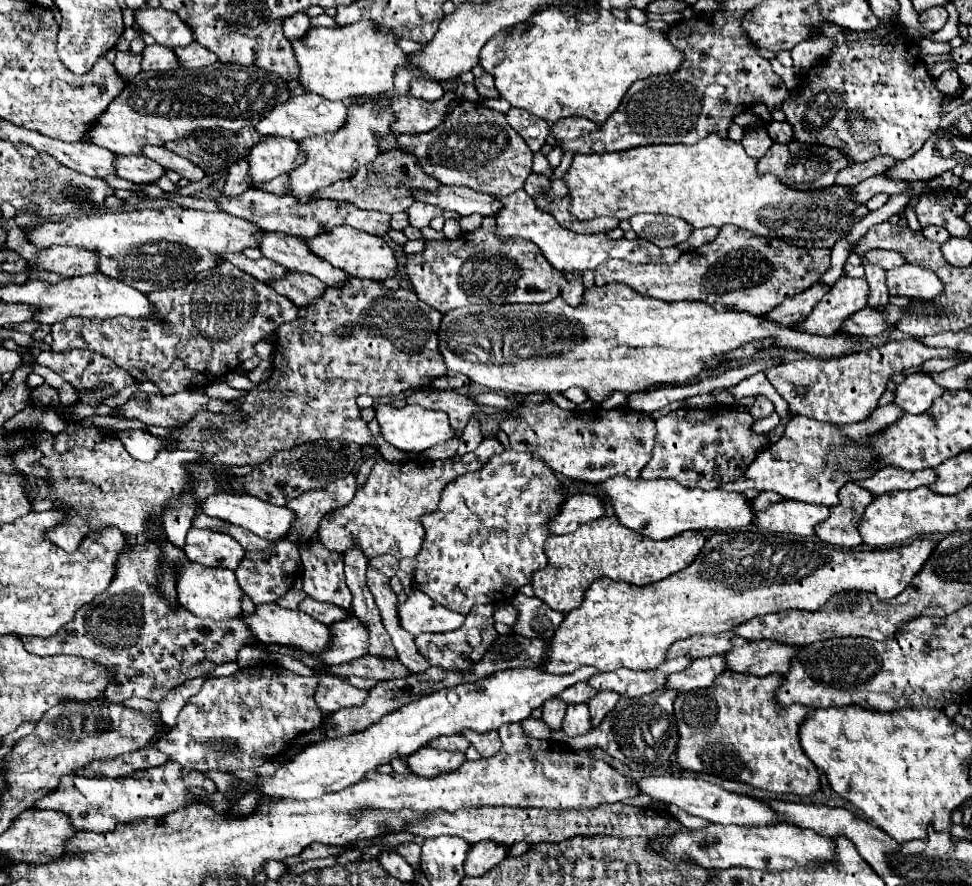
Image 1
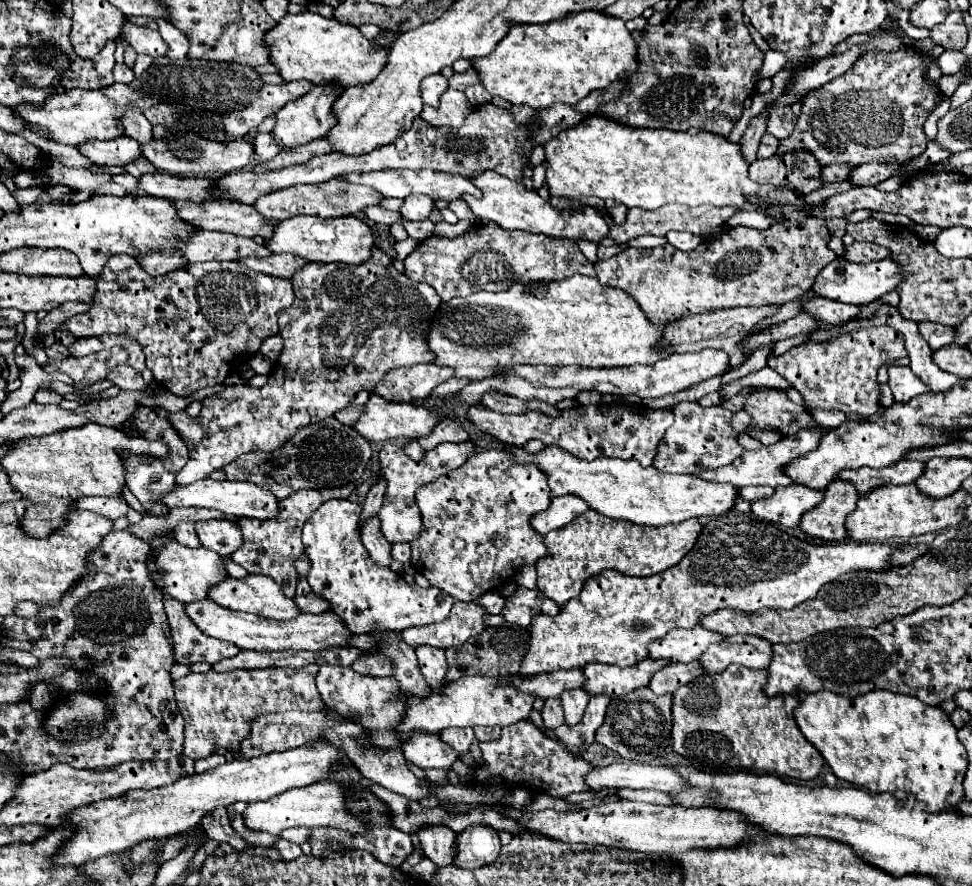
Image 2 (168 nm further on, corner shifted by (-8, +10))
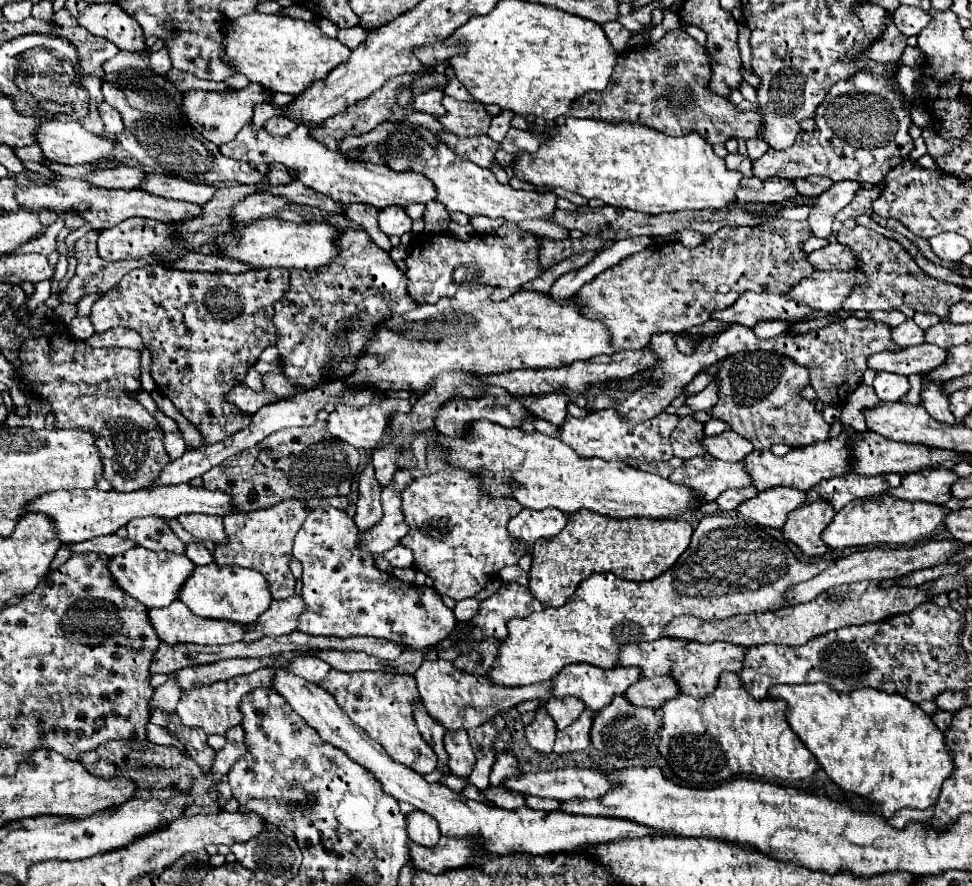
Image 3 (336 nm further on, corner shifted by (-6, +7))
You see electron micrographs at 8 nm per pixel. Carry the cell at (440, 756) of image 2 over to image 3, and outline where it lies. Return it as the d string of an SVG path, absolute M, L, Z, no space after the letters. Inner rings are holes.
M331 669L325 679L319 681L325 691L329 691L339 707L349 715L349 719L359 725L373 741L383 745L383 749L393 757L393 761L411 767L413 771L427 775L437 769L437 755L417 731L413 723L411 703L419 697L413 675L393 675L393 673L371 673L371 671L357 671L357 673L343 673Z

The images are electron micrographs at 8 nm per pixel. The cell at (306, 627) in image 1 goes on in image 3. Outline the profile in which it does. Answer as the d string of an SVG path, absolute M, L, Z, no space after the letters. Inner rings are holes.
M209 563L203 567L197 567L193 575L189 577L189 583L185 583L185 591L181 591L181 599L195 615L211 617L211 619L235 619L237 623L253 623L263 615L273 597L269 591L267 579L253 571L243 567L229 567L229 565L217 565Z

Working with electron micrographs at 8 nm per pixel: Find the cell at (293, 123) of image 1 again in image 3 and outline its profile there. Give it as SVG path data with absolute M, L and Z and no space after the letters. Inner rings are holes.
M249 83L239 91L189 91L183 95L183 113L189 125L193 125L207 141L215 143L217 147L231 143L239 129L245 127L253 119L253 107L259 103L267 103L271 91L261 87L261 83Z

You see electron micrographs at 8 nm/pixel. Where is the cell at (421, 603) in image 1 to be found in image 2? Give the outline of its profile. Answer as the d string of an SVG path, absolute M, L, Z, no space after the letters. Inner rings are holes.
M327 500L303 526L301 540L311 562L311 570L307 574L311 590L325 598L329 602L329 610L335 612L355 634L369 634L377 630L399 632L411 626L443 622L455 600L435 586L421 588L417 584L407 584L401 574L373 564L361 544L359 508L359 504L349 500Z

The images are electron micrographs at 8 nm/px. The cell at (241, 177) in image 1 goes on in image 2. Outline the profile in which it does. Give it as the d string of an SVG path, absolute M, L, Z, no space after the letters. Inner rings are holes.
M259 132L255 138L255 156L259 162L267 162L279 154L279 146L271 140L271 132Z

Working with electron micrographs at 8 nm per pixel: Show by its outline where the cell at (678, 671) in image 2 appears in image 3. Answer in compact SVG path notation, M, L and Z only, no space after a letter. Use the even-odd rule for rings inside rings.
M671 675L665 677L641 677L633 683L625 697L637 707L653 707L659 709L667 699L679 695L679 685Z

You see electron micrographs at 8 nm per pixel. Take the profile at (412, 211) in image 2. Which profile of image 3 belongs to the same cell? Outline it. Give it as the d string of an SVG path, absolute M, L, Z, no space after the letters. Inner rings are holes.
M391 205L379 211L379 227L385 235L405 235L411 231L413 219L405 213L403 207Z

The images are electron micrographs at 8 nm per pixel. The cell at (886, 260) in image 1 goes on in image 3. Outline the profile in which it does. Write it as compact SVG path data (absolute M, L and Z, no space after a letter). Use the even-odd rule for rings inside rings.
M831 243L825 249L809 253L809 259L813 261L815 269L821 271L849 271L859 265L859 259L851 251L847 251L847 245Z

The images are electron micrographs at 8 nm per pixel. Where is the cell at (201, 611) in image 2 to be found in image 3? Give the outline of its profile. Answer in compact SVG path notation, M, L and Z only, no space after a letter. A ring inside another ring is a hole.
M177 601L169 607L163 609L149 609L149 619L159 635L161 641L165 643L199 643L199 645L227 645L227 643L237 643L247 635L247 625L235 623L235 621L225 621L225 619L207 619L193 615L191 609Z

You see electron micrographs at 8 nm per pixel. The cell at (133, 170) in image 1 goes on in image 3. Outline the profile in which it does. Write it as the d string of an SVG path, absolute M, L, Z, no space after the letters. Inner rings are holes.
M49 121L37 131L39 147L49 161L65 165L89 165L107 159L115 143L109 137L97 137L77 121Z

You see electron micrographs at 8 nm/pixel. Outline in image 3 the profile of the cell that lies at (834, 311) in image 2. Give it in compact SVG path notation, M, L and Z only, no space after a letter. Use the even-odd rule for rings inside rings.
M745 293L733 307L717 311L713 319L729 319L745 327L755 327L759 321L799 321L813 313L805 303L797 303L789 295L757 295Z

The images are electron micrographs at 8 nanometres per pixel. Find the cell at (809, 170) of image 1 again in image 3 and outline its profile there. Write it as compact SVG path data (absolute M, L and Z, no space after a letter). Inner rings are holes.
M753 175L743 179L743 189L747 195L737 195L737 203L779 203L797 197L797 187L793 181L779 177L759 179Z

